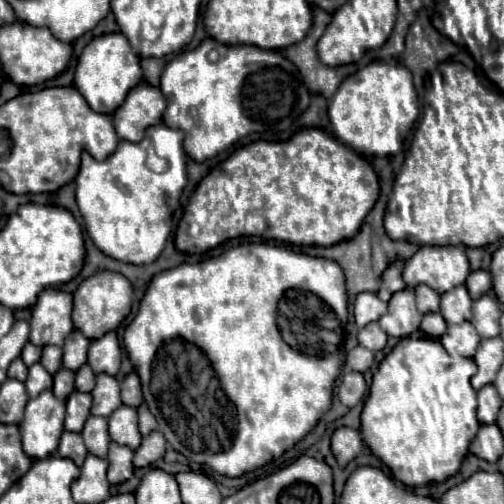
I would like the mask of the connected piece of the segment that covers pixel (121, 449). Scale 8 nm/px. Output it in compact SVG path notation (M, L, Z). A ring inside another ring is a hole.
M111 442L107 460L109 460L109 474L107 476L109 476L111 484L121 484L131 478L131 474L133 474L133 464L131 464L133 450L131 448Z

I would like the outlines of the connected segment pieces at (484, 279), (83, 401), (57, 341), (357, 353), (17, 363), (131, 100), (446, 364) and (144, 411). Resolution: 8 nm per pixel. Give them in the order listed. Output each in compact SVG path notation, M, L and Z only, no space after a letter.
M475 270L475 272L469 274L465 286L469 290L469 296L473 300L477 300L477 298L481 298L491 288L491 274L485 272L485 270Z
M73 392L67 398L67 416L65 416L65 430L81 432L81 426L89 418L91 410L91 394L85 392Z
M45 288L31 310L29 342L33 342L35 346L63 346L65 336L73 330L73 322L69 318L71 308L73 296L69 292Z
M355 346L345 360L345 366L355 372L365 372L373 364L373 352L365 350L363 346Z
M17 358L17 360L11 362L11 366L9 366L9 370L7 370L7 376L25 382L25 378L27 378L27 366L21 362L21 358Z
M141 82L129 90L125 102L113 112L113 126L121 140L139 142L145 128L161 122L165 112L165 98L159 88Z
M401 338L399 344L381 360L361 412L361 436L371 452L381 458L391 468L393 476L405 486L443 482L459 470L461 460L469 452L469 442L481 426L475 414L477 394L469 382L475 372L477 366L473 358L451 356L441 342L433 338Z
M141 404L141 406L137 408L137 412L139 412L139 430L141 430L141 436L153 432L153 430L157 428L157 422L155 422L153 414L149 412L149 408L147 408L145 404Z

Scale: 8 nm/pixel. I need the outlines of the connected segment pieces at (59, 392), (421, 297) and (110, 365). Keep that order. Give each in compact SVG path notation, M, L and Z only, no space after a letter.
M61 368L61 370L53 376L53 394L55 394L59 400L65 400L65 398L75 390L73 380L75 380L75 372Z
M419 284L415 288L415 296L417 296L417 308L427 314L427 312L437 312L439 310L439 294L435 290L431 290L425 284Z
M109 332L103 338L91 342L87 364L93 368L95 374L99 372L105 372L111 376L117 374L121 366L121 350L119 350L119 340L115 332Z

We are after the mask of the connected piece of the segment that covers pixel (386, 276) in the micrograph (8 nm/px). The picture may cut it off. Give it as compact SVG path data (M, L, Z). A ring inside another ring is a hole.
M395 260L395 262L391 262L391 264L387 266L387 270L381 274L381 286L379 286L379 292L377 292L377 296L379 296L381 300L387 302L395 292L407 288L407 284L403 282L403 276L401 276L403 266L405 266L405 260Z

